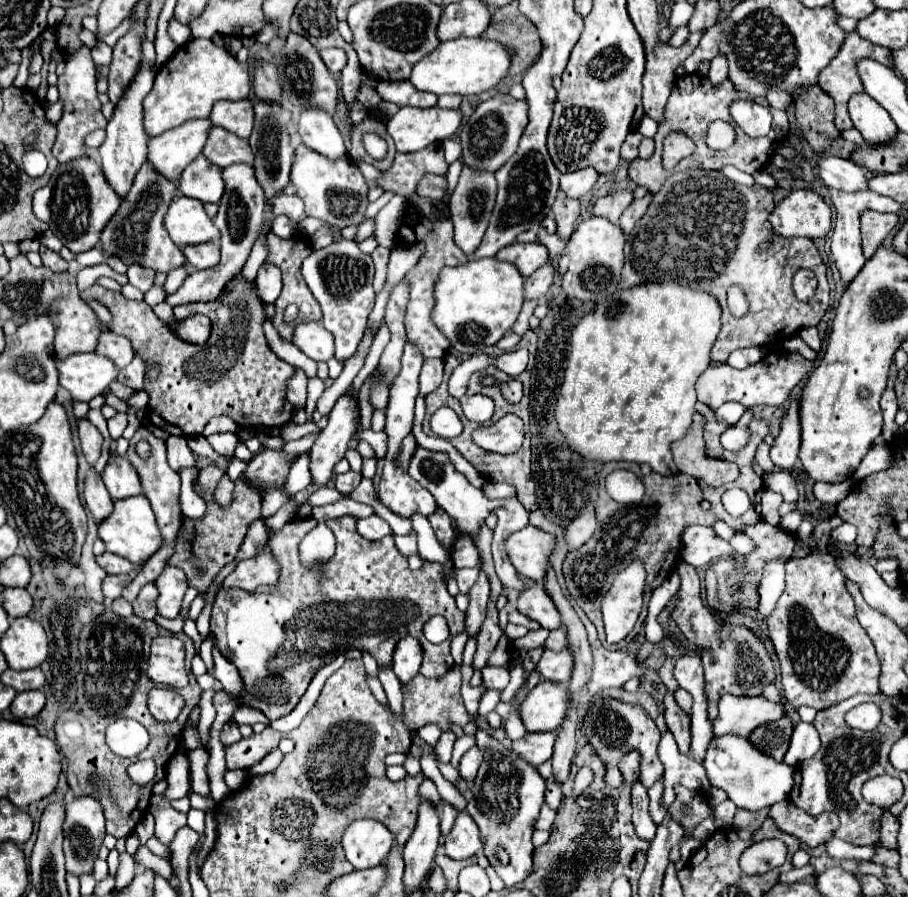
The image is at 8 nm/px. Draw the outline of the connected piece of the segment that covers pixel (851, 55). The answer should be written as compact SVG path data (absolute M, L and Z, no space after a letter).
M849 32L845 44L843 44L841 50L839 50L839 54L837 54L837 56L831 60L831 64L829 64L827 68L823 68L823 72L819 74L819 86L835 100L835 126L837 126L837 130L841 130L841 132L853 128L853 122L851 122L851 118L849 118L849 114L847 114L847 102L849 102L849 98L851 98L853 94L857 94L857 92L863 92L863 82L859 80L859 74L857 74L857 62L859 62L861 58L871 58L871 60L877 60L877 62L881 62L883 66L889 66L889 68L891 68L891 50L879 48L877 44L871 44L869 40L863 40L857 32Z

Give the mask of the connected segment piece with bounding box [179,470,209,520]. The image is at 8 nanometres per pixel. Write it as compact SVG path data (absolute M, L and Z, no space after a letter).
M183 470L183 472L179 472L181 482L183 482L183 486L181 486L181 508L183 508L183 516L185 516L185 518L189 518L189 520L199 520L199 518L205 516L209 504L193 490L193 486L191 486L193 474L195 474L193 470Z

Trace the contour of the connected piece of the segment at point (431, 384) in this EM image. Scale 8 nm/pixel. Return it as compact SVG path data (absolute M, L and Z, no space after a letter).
M431 358L425 360L419 375L419 394L427 396L433 392L443 380L443 360L441 358Z

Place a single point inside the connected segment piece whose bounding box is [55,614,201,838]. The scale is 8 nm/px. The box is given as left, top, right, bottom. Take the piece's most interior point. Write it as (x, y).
(112, 683)

